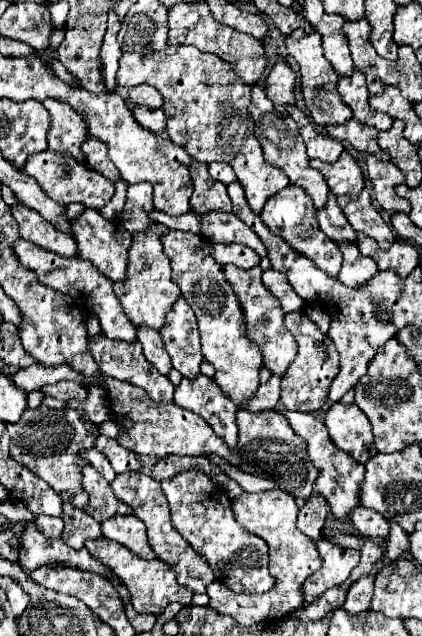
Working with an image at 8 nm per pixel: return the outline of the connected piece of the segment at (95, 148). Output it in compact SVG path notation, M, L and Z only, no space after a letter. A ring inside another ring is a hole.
M89 136L89 140L83 144L81 148L87 156L87 166L91 166L91 170L97 170L99 174L105 174L105 178L109 178L111 182L119 180L117 168L113 166L113 162L109 162L107 158L107 150L103 142L97 142L97 138Z

